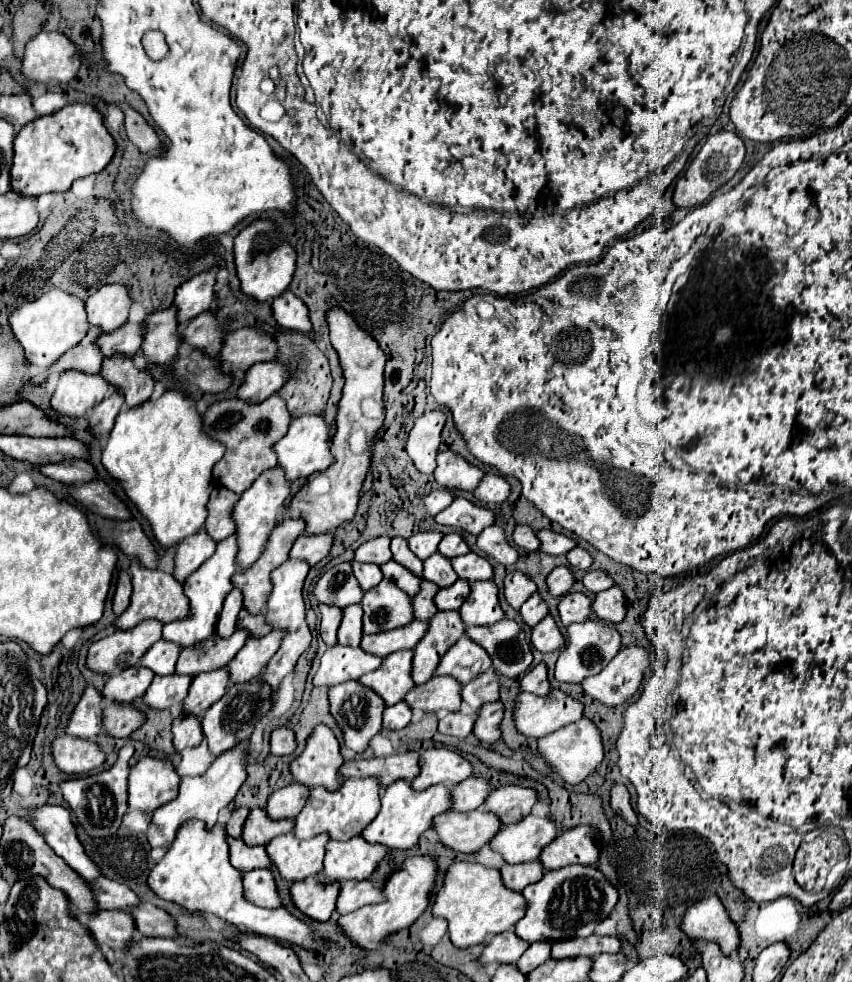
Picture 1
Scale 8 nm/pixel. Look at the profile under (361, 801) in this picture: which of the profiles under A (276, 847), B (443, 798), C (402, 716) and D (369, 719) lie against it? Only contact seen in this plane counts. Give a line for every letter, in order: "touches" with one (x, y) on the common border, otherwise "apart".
A: touches (312, 836)
B: touches (376, 814)
C: apart
D: apart

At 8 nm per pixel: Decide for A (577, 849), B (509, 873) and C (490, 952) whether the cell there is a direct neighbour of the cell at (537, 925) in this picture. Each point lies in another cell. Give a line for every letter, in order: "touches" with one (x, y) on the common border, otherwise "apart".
A: touches (571, 864)
B: touches (535, 882)
C: touches (521, 937)

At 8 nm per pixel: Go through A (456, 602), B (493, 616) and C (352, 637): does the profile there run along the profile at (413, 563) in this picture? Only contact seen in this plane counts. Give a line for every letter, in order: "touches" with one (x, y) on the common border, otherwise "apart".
A: apart
B: apart
C: apart

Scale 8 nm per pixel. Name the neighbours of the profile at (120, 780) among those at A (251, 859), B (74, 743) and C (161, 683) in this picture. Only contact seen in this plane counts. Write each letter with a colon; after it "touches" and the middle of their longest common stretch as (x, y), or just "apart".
A: apart
B: touches (81, 775)
C: apart

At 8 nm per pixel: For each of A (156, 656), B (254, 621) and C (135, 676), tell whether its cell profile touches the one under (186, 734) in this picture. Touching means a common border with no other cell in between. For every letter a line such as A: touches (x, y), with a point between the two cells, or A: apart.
A: apart
B: apart
C: apart

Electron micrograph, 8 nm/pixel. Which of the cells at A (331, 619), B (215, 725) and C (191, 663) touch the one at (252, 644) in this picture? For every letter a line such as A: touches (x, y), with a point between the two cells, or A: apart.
A: apart
B: touches (245, 682)
C: touches (237, 651)

